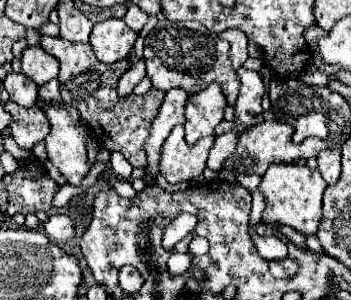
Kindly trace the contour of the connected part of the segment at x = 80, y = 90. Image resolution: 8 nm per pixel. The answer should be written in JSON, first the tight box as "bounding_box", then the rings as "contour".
{"bounding_box":[40,36,164,168],"contour":[[[44,36],[40,46],[56,56],[60,60],[60,94],[62,100],[66,104],[74,104],[74,108],[78,108],[80,118],[90,126],[92,132],[96,132],[98,136],[102,136],[102,148],[106,148],[108,152],[122,152],[124,158],[134,166],[134,168],[144,168],[146,166],[146,152],[144,152],[144,140],[150,134],[150,120],[158,114],[158,108],[164,100],[164,94],[158,90],[150,90],[144,96],[136,96],[136,94],[128,94],[124,98],[120,98],[116,94],[116,86],[120,76],[130,70],[130,62],[128,58],[116,62],[116,72],[108,66],[98,62],[98,58],[94,56],[90,44],[74,44],[68,42],[64,38],[50,38]]]}

